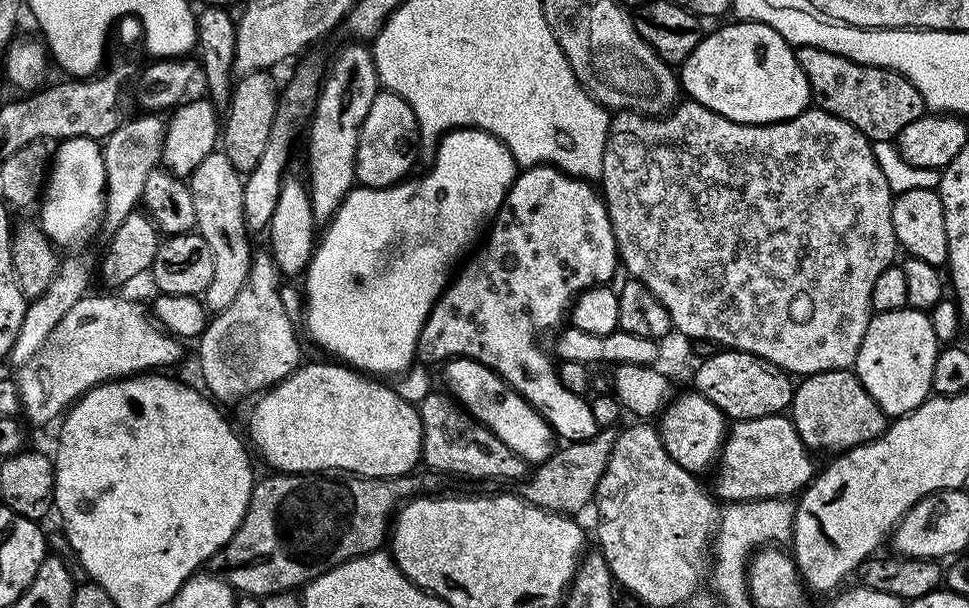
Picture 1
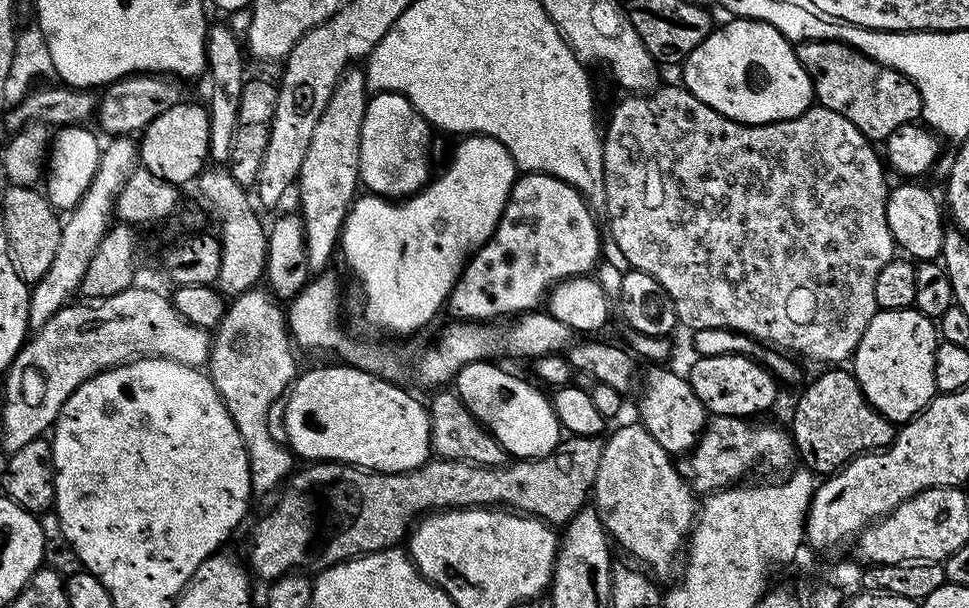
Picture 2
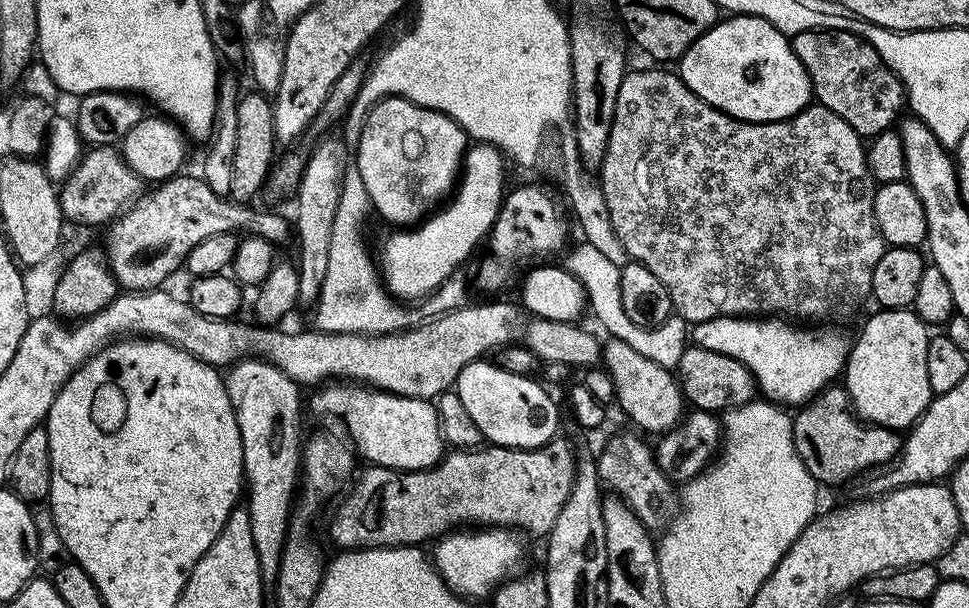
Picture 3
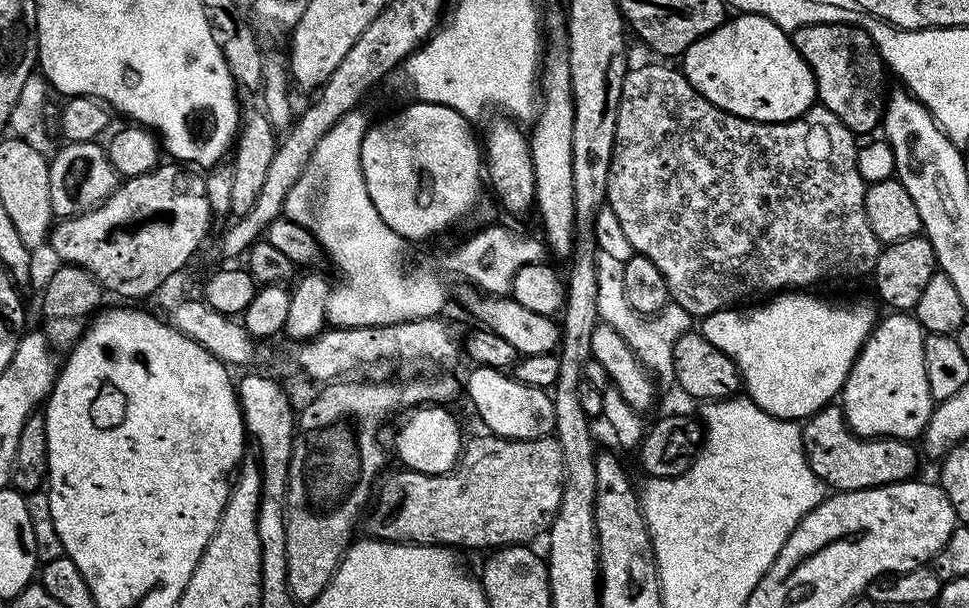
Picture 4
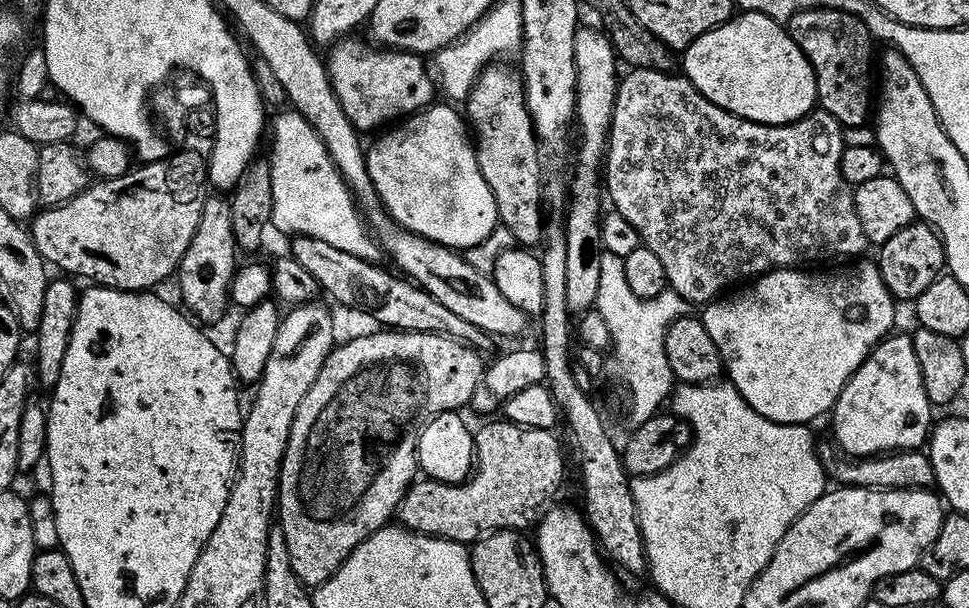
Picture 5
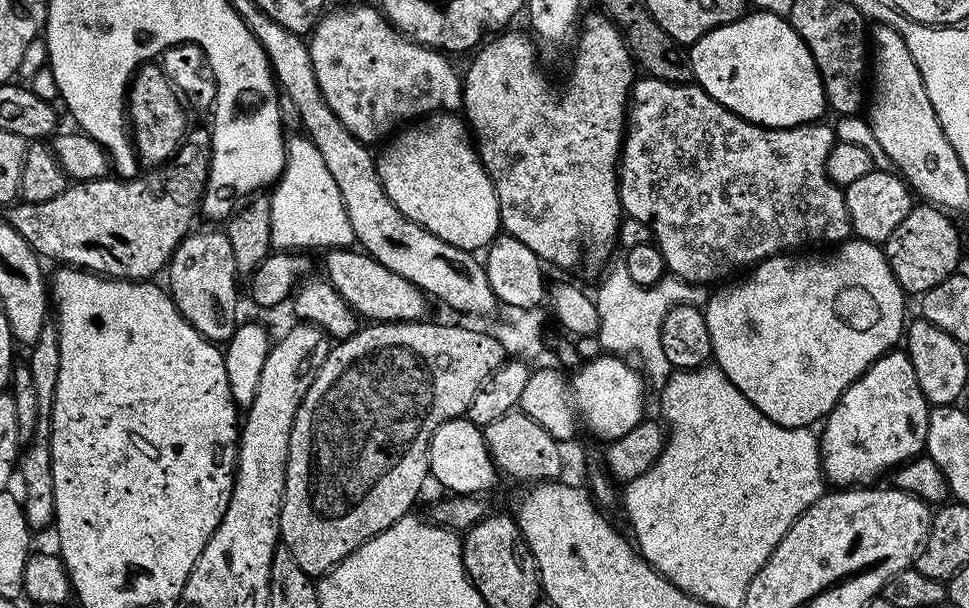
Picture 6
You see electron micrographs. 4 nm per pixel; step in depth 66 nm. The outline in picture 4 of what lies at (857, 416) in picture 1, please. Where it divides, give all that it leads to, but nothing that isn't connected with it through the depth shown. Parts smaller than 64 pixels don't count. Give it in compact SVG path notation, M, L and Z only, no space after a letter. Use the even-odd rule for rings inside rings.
M843 407L819 408L815 414L803 421L800 433L806 462L810 462L810 470L814 470L817 478L836 492L853 492L897 484L917 475L916 467L920 464L921 453L915 443L858 436L844 419Z

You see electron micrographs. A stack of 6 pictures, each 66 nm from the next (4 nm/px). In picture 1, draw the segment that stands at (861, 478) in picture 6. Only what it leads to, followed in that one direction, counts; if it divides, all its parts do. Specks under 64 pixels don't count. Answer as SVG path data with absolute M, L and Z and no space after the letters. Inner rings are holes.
M909 307L877 312L868 323L866 338L862 338L854 371L870 398L882 406L888 417L906 416L933 395L932 375L937 351L938 341L929 313Z

